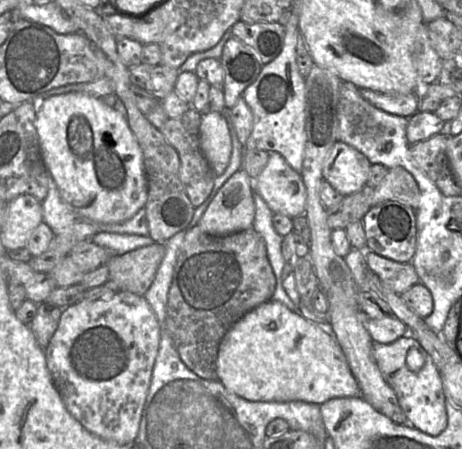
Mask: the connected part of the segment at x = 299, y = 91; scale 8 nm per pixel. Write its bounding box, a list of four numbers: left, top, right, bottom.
[242,24,307,174]

